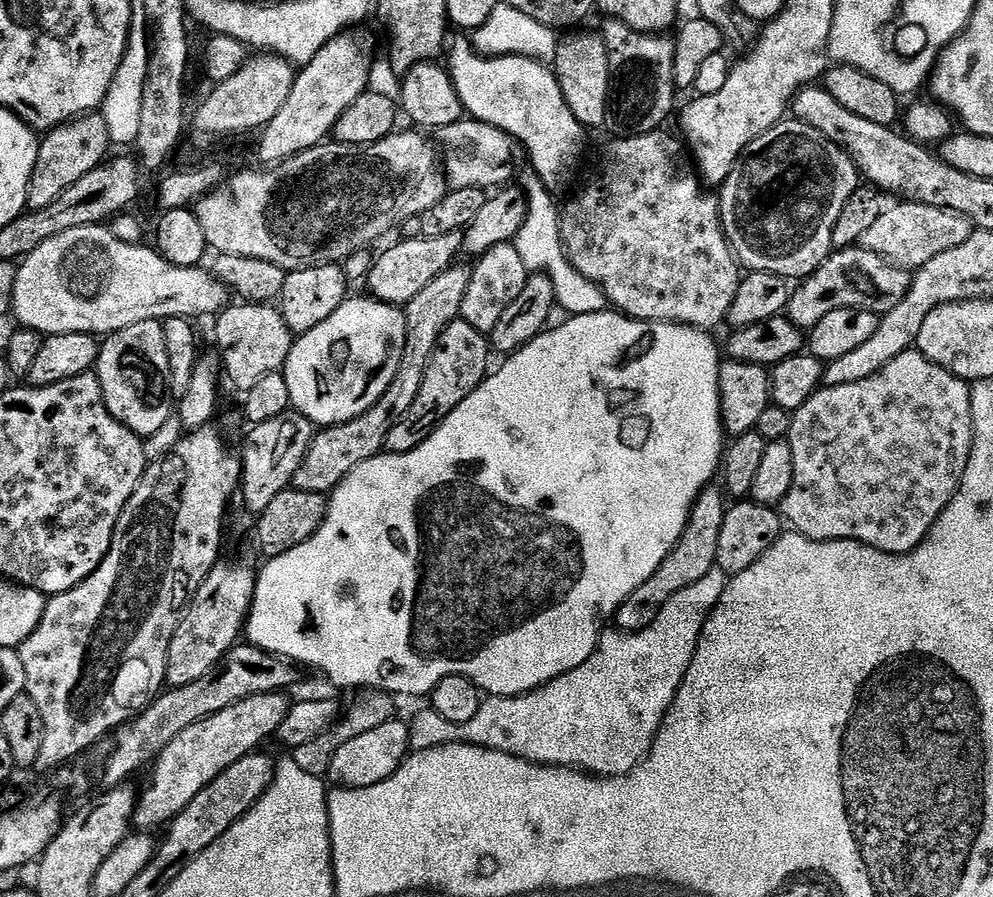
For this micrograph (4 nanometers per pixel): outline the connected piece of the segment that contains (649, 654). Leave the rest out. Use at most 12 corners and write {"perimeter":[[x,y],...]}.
{"perimeter":[[729,577],[674,594],[646,630],[468,722],[431,706],[425,752],[473,744],[627,777],[656,741]]}

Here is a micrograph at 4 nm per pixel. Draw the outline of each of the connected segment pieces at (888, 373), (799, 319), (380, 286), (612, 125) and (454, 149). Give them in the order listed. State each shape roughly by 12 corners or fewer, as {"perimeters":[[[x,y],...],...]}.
{"perimeters":[[[915,350],[817,388],[783,519],[904,556],[972,453],[969,381]],[[863,246],[833,251],[791,289],[786,315],[811,330],[853,308],[883,314],[911,284]],[[463,231],[400,240],[375,257],[371,299],[410,303],[457,263]],[[603,21],[609,56],[603,127],[665,127],[678,89],[676,46]],[[465,118],[434,136],[453,189],[496,190],[518,145]]]}

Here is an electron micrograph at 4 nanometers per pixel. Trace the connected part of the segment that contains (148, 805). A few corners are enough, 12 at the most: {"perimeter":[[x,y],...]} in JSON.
{"perimeter":[[284,692],[186,726],[156,757],[135,827],[170,825],[227,767],[273,739]]}

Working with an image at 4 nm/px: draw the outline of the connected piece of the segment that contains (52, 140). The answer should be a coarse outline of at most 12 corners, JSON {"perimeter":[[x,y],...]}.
{"perimeter":[[77,116],[40,140],[28,208],[50,206],[105,163],[106,118]]}

